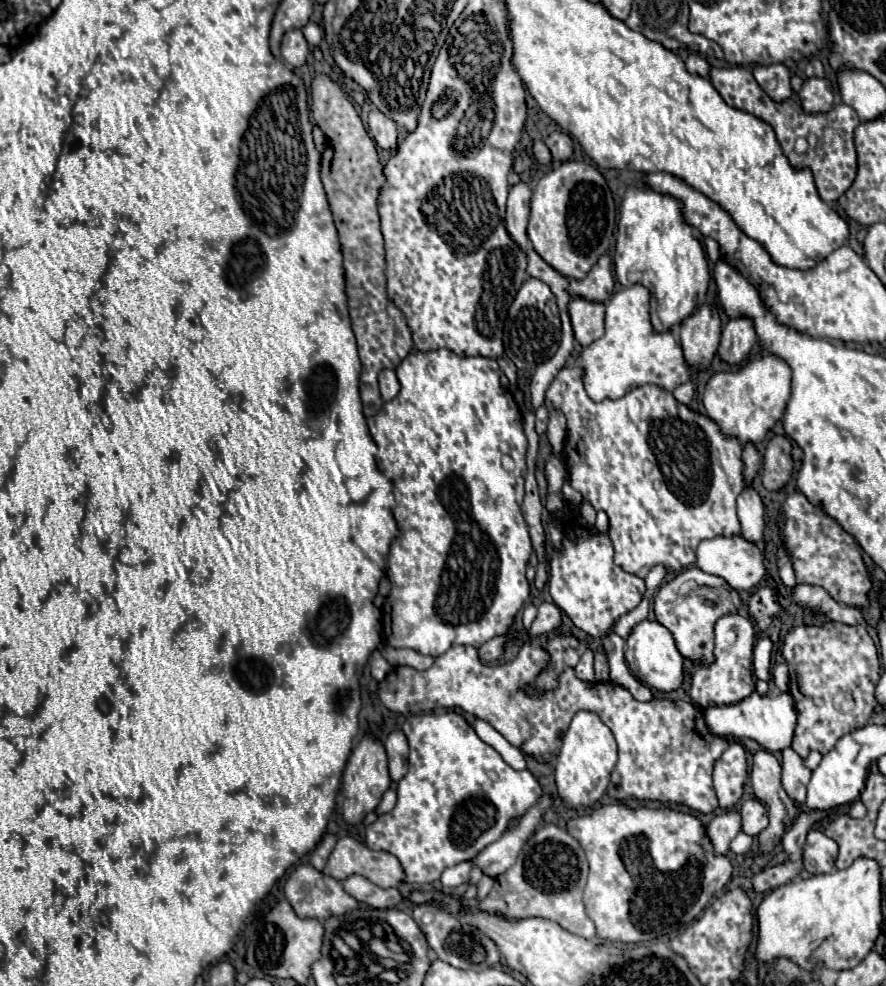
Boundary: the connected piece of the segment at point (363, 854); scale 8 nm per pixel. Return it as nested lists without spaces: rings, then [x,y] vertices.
[[[340,838],[332,850],[324,874],[344,880],[360,874],[380,888],[398,888],[406,882],[404,868],[390,852],[374,852],[354,838]]]

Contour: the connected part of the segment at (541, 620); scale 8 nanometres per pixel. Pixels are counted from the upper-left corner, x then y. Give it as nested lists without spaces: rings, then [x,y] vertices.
[[[542,602],[538,606],[538,616],[532,624],[532,636],[548,634],[558,630],[562,624],[562,610],[554,602]]]

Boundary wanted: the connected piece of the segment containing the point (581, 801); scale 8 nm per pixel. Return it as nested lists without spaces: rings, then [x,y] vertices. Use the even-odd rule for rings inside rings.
[[[588,710],[576,712],[564,734],[562,748],[556,758],[556,786],[564,804],[570,808],[584,808],[598,802],[608,788],[614,764],[616,764],[616,740],[610,728],[600,720],[596,712]]]

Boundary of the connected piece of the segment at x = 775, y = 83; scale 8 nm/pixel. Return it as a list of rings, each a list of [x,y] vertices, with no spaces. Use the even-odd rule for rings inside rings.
[[[770,64],[770,66],[756,66],[754,78],[760,88],[772,96],[772,100],[788,100],[792,98],[790,88],[790,72],[784,64]]]

